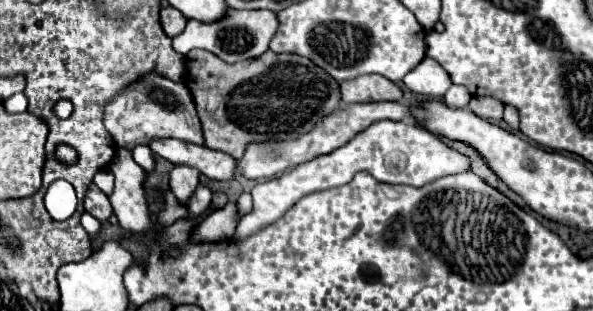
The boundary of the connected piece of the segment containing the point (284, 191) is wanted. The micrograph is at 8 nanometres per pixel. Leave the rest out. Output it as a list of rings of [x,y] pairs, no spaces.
[[[382,120],[370,124],[366,130],[358,132],[354,140],[350,140],[346,146],[338,148],[334,154],[318,156],[310,162],[304,162],[302,166],[296,166],[294,170],[282,174],[280,178],[260,182],[252,188],[254,208],[250,214],[242,218],[238,224],[238,230],[234,234],[234,240],[242,240],[262,226],[268,226],[270,222],[276,222],[284,216],[288,208],[292,208],[304,194],[326,190],[334,186],[348,184],[358,172],[368,172],[380,182],[386,184],[410,184],[410,186],[424,186],[428,182],[434,182],[448,174],[460,174],[468,170],[468,158],[460,152],[448,148],[438,136],[430,134],[418,124],[406,124],[406,122],[392,122]]]

